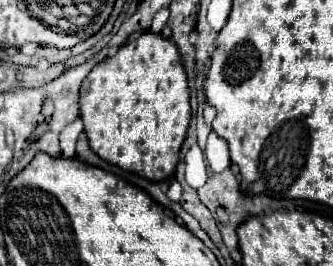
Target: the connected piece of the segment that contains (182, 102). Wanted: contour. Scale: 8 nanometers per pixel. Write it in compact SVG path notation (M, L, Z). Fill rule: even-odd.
M142 32L134 42L126 42L114 56L104 58L92 68L80 88L80 118L90 148L96 154L124 170L136 172L152 182L162 182L178 164L178 152L186 138L190 122L190 90L178 46L156 32Z

